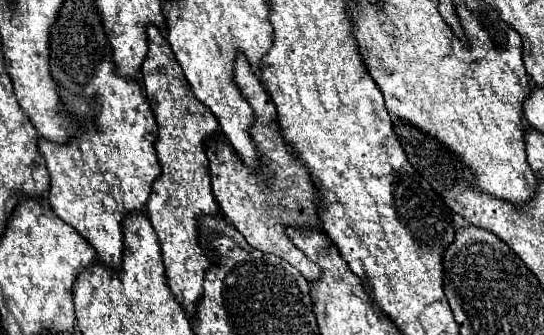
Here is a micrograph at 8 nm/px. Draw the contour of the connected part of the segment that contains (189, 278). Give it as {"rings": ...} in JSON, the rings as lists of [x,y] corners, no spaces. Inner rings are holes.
{"rings":[[[149,26],[147,40],[149,50],[141,64],[141,78],[145,96],[159,126],[155,150],[161,164],[161,174],[151,186],[145,208],[161,242],[169,288],[183,310],[191,316],[197,300],[201,298],[205,270],[211,266],[211,260],[199,246],[197,238],[199,214],[219,214],[219,206],[211,192],[211,176],[205,156],[205,140],[217,136],[219,124],[213,112],[209,112],[209,108],[205,108],[193,96],[183,70],[177,64],[173,50],[169,48],[169,42],[163,38],[163,32],[157,26]]]}

